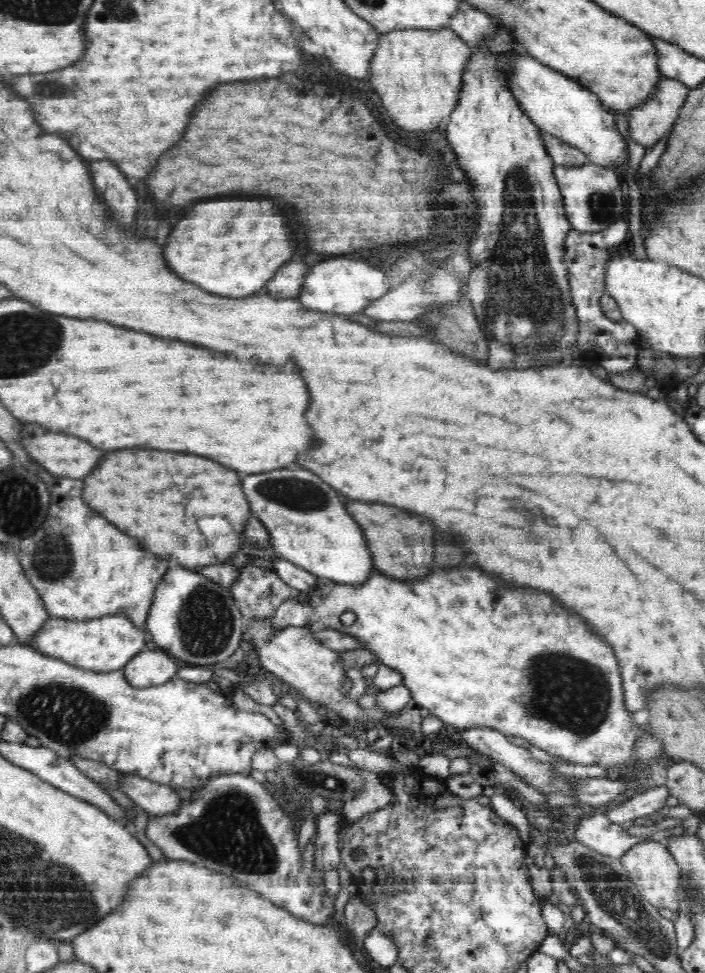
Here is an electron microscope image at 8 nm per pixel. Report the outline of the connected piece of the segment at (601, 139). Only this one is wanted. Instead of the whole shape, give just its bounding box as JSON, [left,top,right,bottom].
[509,53,628,167]

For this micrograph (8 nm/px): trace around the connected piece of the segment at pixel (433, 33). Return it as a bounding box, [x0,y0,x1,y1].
[369,26,473,132]

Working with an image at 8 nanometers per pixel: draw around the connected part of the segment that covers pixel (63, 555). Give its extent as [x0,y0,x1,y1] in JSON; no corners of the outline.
[16,480,168,627]

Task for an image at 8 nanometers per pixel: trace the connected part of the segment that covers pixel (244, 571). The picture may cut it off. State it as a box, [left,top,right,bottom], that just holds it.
[230,564,307,620]

